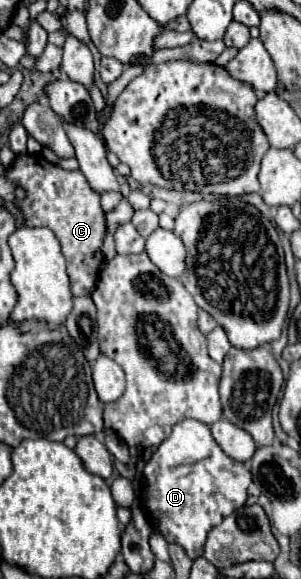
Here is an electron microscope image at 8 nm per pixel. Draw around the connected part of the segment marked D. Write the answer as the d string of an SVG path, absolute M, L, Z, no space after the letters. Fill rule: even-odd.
M183 420L173 426L171 436L161 442L145 464L143 480L153 526L169 544L179 544L195 560L203 554L207 532L245 504L251 474L243 464L225 456L213 440L209 426L197 420Z

